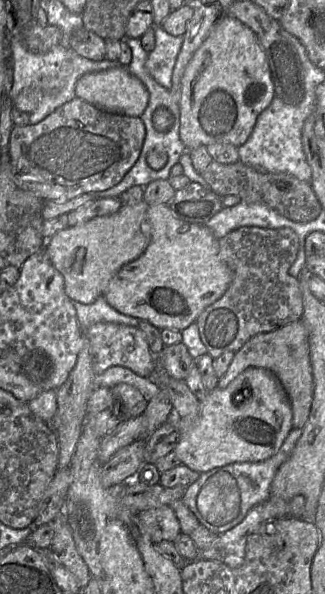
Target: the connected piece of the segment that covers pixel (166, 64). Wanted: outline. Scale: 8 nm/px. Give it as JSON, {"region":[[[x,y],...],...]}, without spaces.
{"region":[[[161,26],[154,27],[155,47],[148,53],[145,67],[153,79],[170,90],[172,73],[183,37],[168,34]]]}

